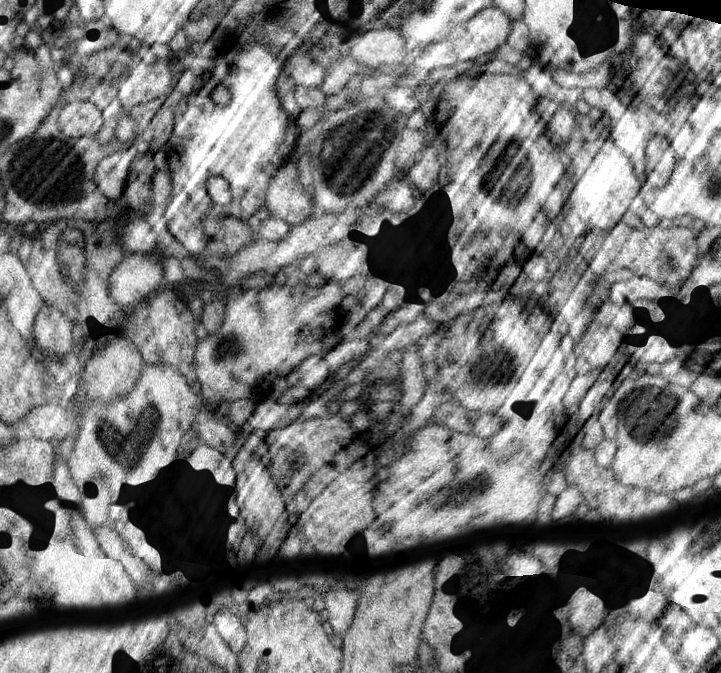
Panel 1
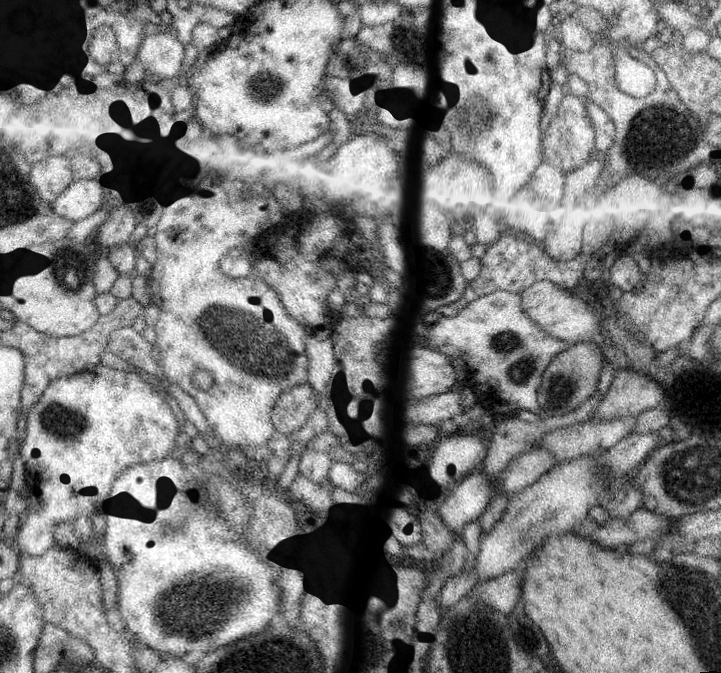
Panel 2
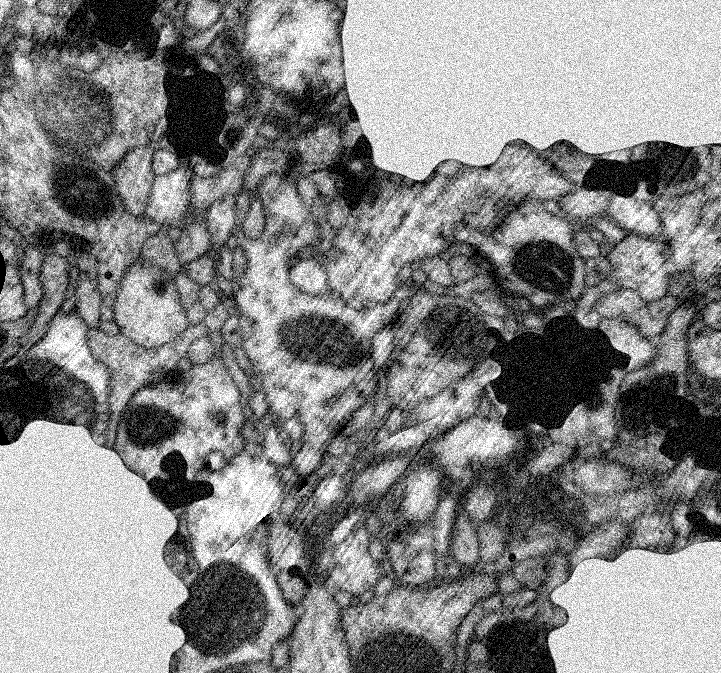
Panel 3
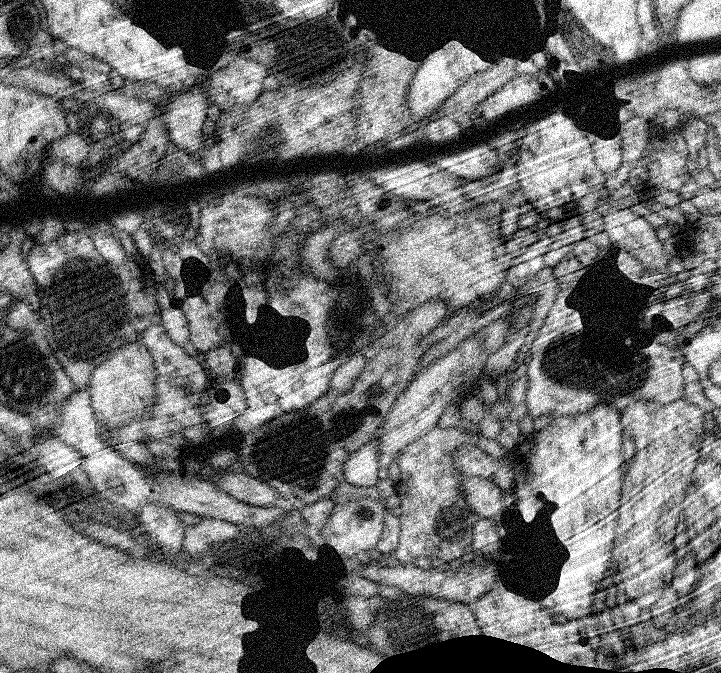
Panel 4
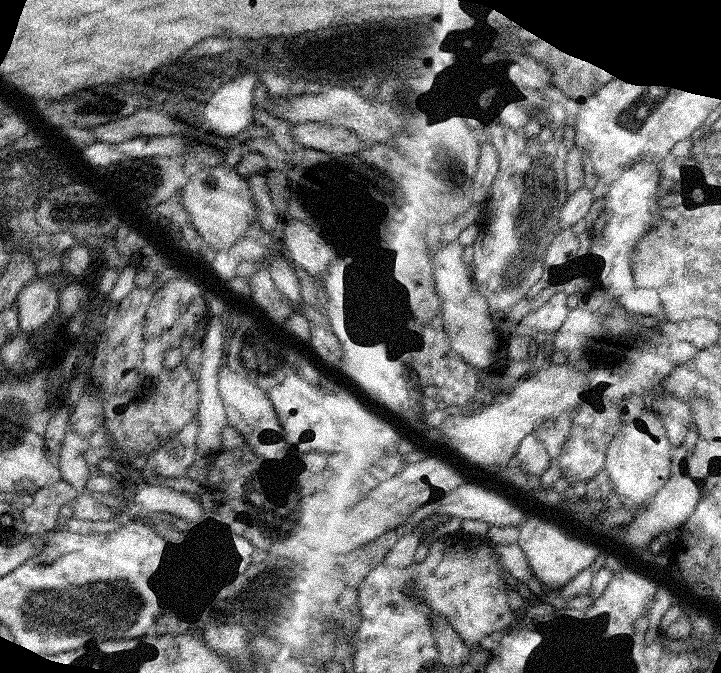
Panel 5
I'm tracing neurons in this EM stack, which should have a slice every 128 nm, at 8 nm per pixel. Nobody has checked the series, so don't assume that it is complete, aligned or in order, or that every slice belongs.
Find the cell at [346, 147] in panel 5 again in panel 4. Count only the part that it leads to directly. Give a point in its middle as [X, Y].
[243, 487]

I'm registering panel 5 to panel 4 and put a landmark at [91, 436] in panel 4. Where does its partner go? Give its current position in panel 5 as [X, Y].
[184, 153]

